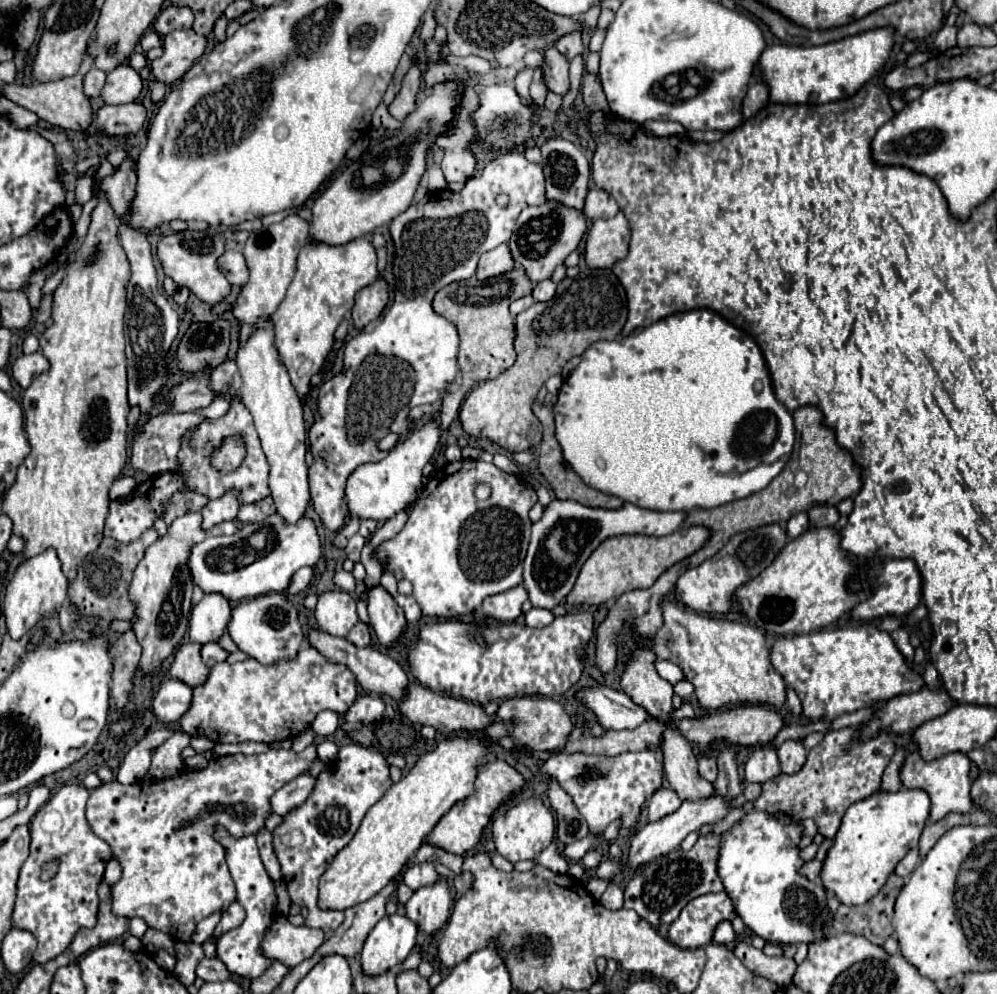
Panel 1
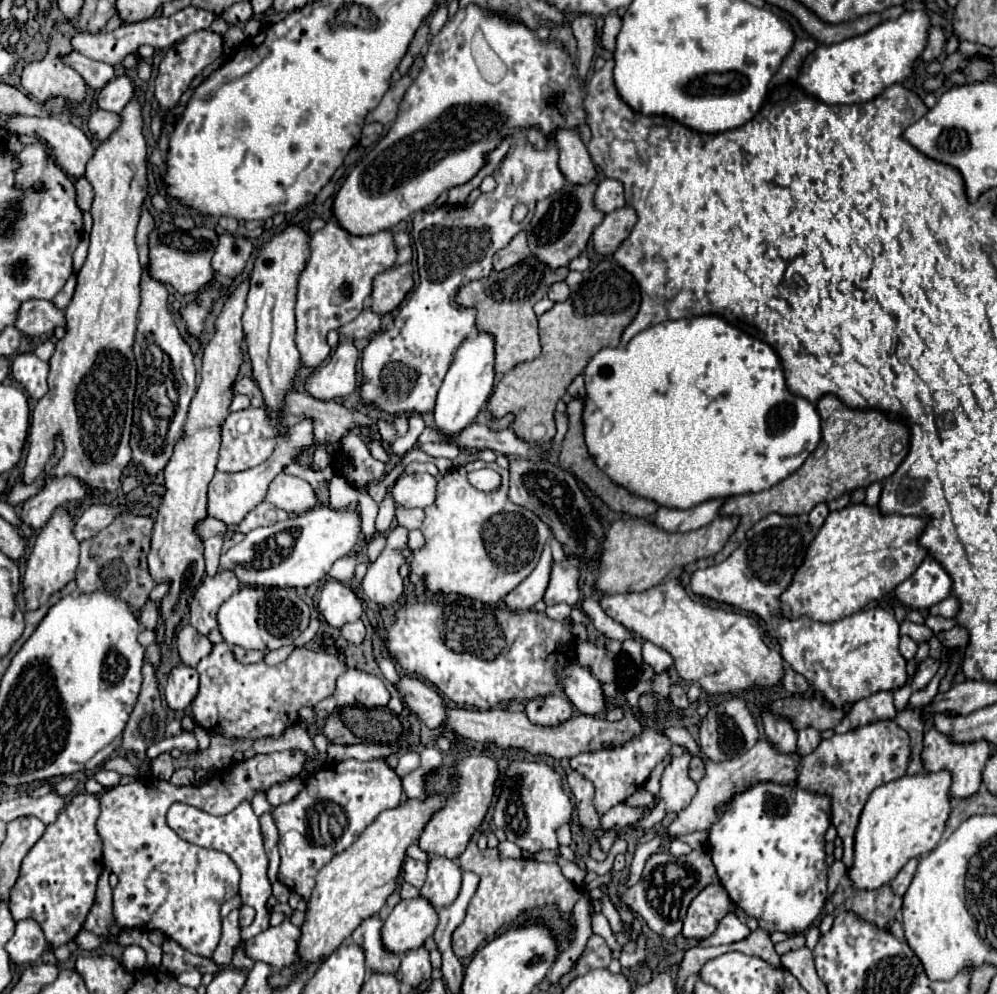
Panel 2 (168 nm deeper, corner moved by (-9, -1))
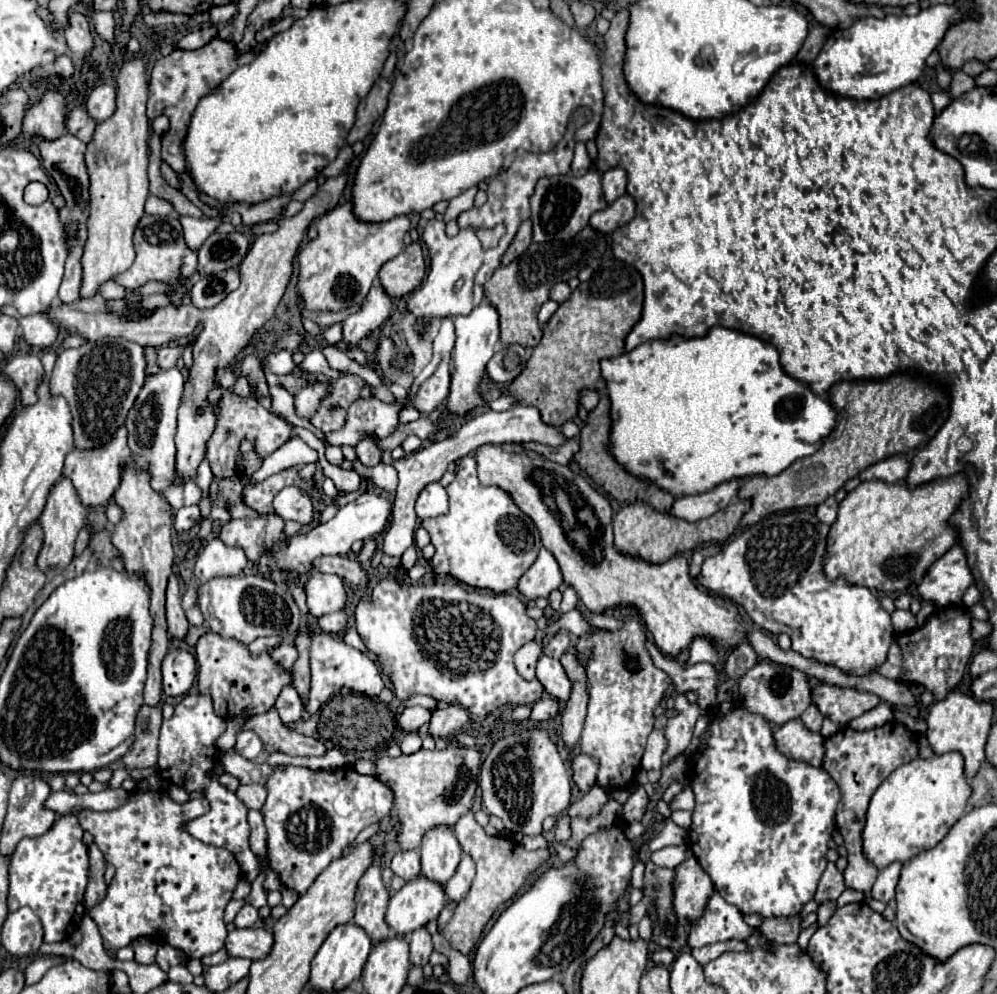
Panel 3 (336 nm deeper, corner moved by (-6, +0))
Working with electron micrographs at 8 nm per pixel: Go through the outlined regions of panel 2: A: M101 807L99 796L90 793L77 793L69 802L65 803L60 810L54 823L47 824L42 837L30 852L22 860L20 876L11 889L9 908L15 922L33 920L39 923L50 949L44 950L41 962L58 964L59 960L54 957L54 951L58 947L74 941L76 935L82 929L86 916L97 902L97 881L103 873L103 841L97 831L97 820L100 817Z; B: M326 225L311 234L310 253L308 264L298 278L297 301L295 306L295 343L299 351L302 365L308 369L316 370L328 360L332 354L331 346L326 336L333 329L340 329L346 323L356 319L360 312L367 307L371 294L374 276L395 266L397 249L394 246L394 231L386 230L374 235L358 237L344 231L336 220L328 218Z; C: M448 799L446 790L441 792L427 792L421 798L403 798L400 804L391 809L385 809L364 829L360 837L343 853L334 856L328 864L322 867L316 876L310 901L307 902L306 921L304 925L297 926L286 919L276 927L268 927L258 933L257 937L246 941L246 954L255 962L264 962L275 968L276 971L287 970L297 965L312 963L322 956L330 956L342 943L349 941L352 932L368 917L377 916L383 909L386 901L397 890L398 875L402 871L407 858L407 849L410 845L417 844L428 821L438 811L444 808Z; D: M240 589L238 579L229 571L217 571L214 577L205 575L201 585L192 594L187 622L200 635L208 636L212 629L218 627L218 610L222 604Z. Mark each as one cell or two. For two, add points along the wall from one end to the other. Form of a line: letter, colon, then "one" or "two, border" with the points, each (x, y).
A: one
B: one
C: two, border (301, 926), (301, 934), (297, 942), (299, 964)
D: one

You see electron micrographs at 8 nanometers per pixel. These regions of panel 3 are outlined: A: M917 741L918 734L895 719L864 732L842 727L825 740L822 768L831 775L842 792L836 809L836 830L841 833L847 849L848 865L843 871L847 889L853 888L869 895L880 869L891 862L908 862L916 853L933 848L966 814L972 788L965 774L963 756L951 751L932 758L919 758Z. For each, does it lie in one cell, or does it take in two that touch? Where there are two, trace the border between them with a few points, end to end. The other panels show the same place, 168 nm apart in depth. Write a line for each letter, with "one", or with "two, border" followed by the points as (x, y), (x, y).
A: two, border (918, 757), (901, 763), (870, 797), (862, 829), (862, 846), (865, 856), (879, 869)

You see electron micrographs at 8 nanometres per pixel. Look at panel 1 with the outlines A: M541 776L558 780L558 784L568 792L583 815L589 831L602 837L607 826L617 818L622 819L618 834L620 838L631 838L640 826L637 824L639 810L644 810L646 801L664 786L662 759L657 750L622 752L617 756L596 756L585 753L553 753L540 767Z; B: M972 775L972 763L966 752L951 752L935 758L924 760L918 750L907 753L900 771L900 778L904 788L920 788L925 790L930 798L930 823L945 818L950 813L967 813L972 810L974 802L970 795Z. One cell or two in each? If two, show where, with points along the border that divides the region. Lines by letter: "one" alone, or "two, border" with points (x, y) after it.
A: one
B: one

